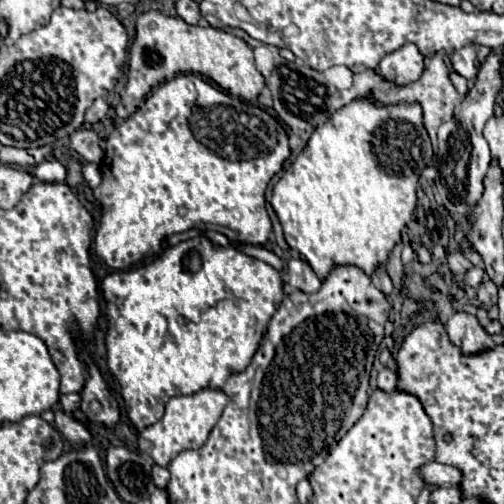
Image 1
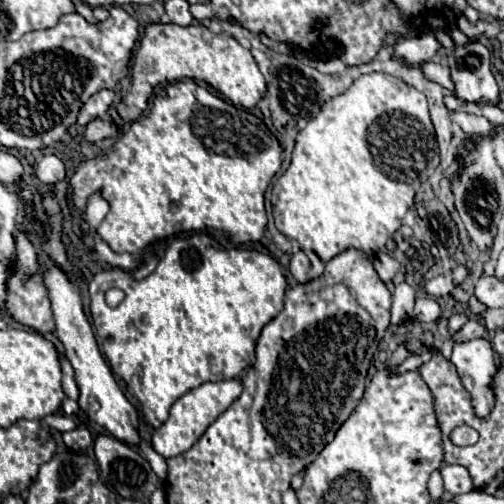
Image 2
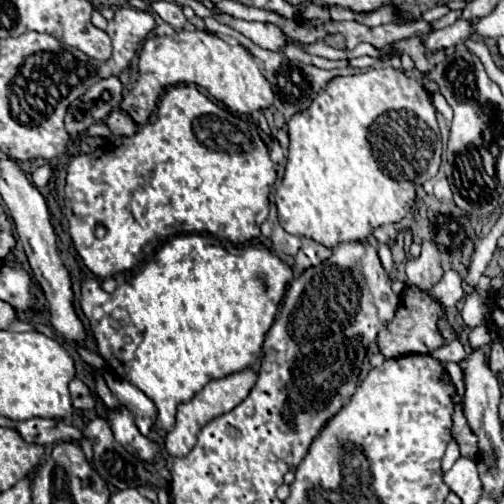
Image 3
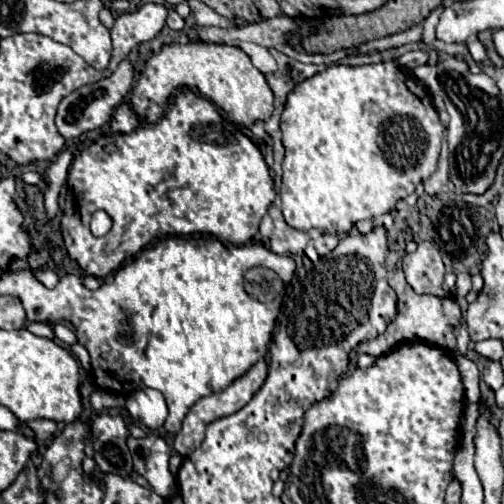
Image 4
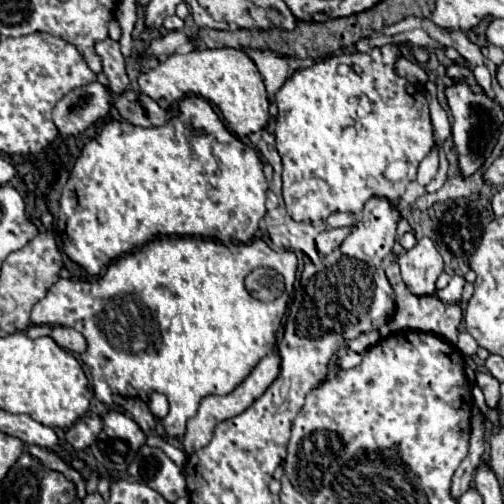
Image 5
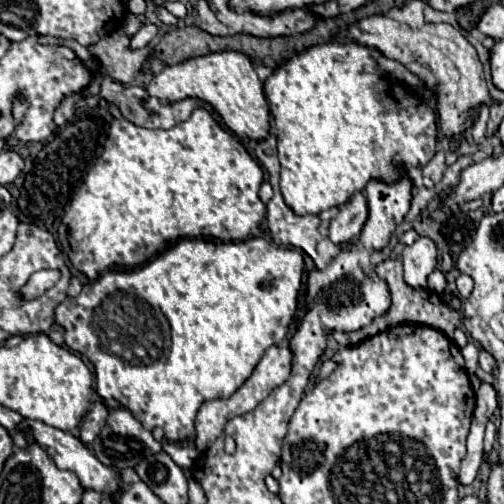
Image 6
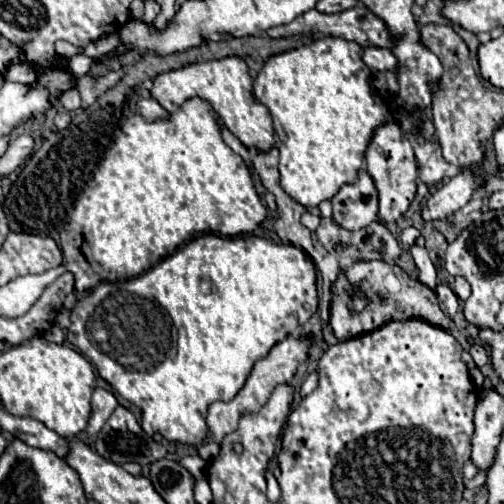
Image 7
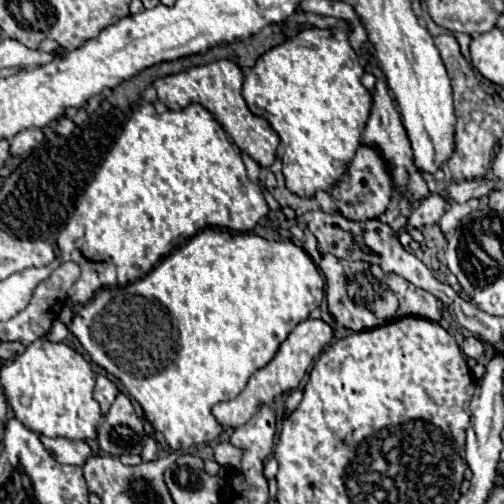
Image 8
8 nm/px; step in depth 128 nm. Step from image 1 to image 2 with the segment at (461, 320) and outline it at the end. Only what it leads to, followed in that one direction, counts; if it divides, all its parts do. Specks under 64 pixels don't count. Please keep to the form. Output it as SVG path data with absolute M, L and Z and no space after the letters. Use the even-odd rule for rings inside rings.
M474 338L464 344L454 344L450 360L456 364L464 386L472 394L476 416L486 416L494 404L492 376L496 372L490 342L486 338Z

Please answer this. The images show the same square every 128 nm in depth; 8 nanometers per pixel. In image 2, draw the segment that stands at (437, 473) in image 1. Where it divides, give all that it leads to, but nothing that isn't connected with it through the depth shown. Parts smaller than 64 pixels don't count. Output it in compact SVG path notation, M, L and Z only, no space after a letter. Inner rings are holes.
M442 466L440 474L444 478L444 488L448 494L472 492L472 478L464 466Z

